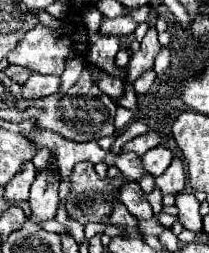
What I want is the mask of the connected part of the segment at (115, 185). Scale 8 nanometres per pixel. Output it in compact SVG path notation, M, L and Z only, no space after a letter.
M78 164L72 170L70 176L72 188L68 194L68 200L80 200L80 224L86 222L106 222L106 216L110 214L110 202L106 202L106 194L116 194L116 190L122 186L122 178L100 180L92 164Z

